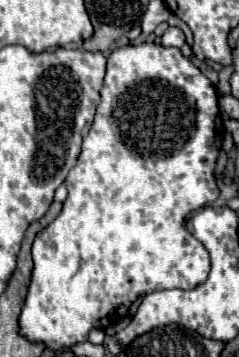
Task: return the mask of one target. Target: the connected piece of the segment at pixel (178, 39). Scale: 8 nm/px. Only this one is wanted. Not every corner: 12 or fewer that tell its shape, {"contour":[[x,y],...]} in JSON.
{"contour":[[172,26],[162,36],[162,46],[180,48],[186,40],[180,28]]}

